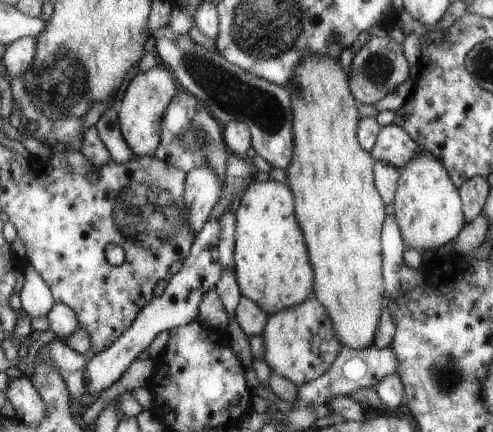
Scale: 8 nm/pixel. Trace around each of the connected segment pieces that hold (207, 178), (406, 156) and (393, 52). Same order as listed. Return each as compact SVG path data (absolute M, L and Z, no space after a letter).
M202 166L187 173L187 187L184 200L188 204L188 223L190 230L197 234L203 231L211 212L222 200L223 179L214 168Z
M396 124L382 125L374 147L370 150L373 161L382 160L399 170L404 168L420 150L414 138Z
M371 36L370 40L354 54L349 76L351 77L351 92L355 100L364 105L376 105L400 87L406 78L409 78L408 62L402 52L402 46L389 36L384 36L384 38Z

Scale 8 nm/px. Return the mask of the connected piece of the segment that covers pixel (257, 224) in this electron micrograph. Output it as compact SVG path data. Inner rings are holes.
M272 179L252 182L244 192L235 216L235 276L242 296L255 301L269 316L304 303L314 293L315 274L302 226L294 216L291 186Z

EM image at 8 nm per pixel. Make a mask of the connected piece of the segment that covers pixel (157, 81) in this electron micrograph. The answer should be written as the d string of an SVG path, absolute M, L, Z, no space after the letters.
M161 62L145 72L136 71L125 87L120 100L122 130L126 141L137 156L154 155L154 150L160 142L162 118L174 96L176 96L176 82L170 70L164 68Z

